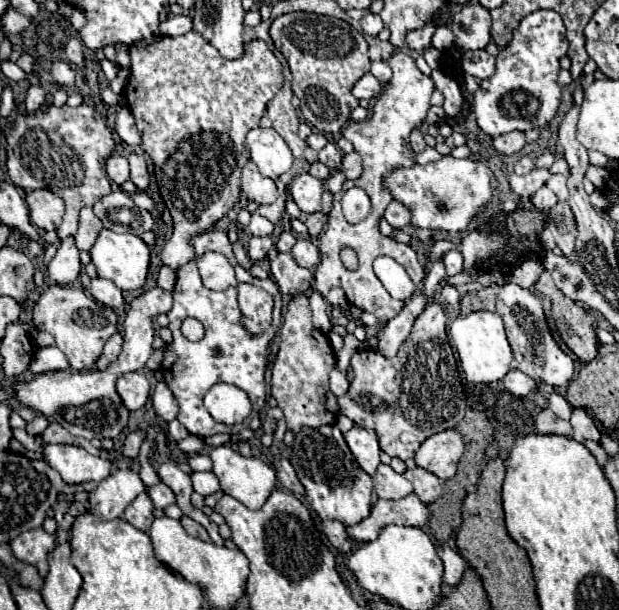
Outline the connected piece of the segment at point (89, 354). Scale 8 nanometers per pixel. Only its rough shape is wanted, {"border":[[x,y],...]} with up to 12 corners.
{"border":[[51,285],[33,309],[39,331],[77,371],[117,333],[113,309],[85,289]]}

